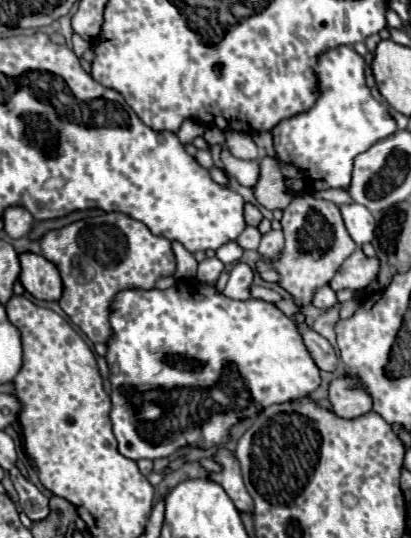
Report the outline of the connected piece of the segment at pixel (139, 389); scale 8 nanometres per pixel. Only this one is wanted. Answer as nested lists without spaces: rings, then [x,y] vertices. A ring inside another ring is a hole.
[[[191,280],[169,290],[119,292],[111,306],[111,328],[113,338],[105,356],[113,402],[111,422],[117,450],[131,460],[171,456],[183,446],[211,448],[225,444],[229,442],[229,428],[239,420],[253,418],[271,404],[309,396],[321,384],[319,368],[291,318],[263,300],[227,300],[215,290],[215,284]]]

